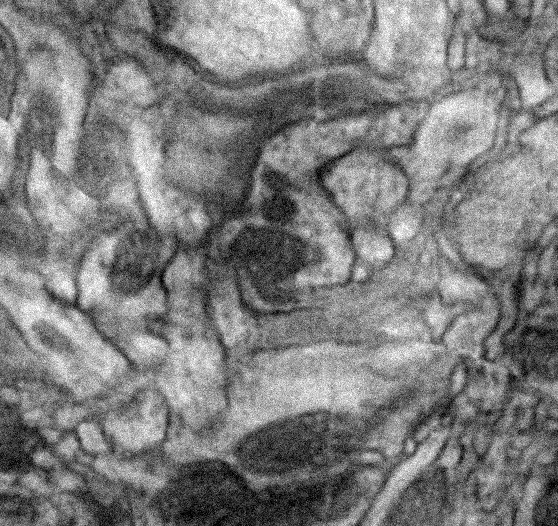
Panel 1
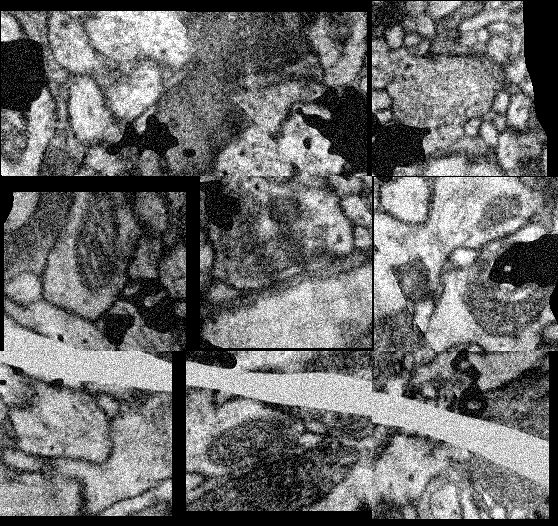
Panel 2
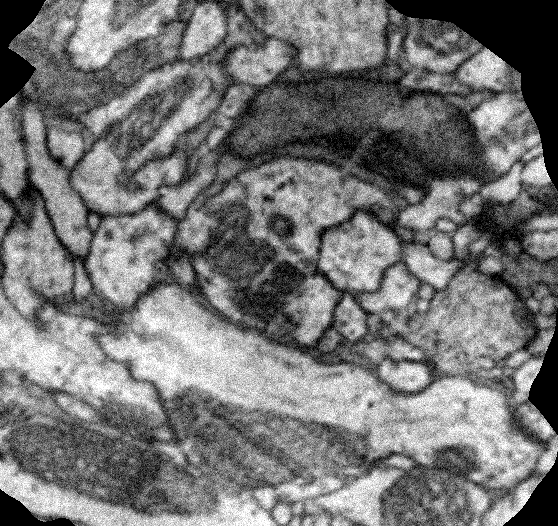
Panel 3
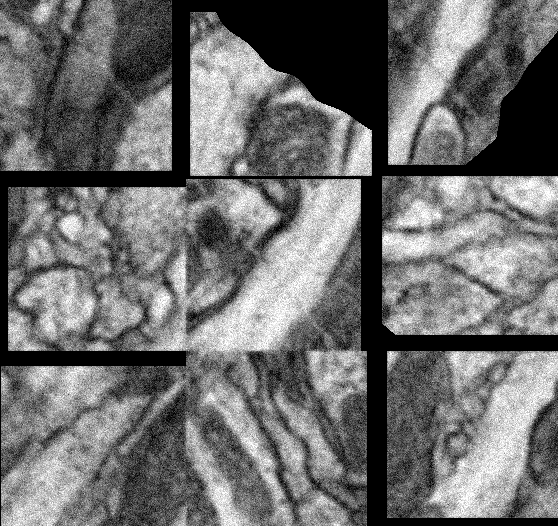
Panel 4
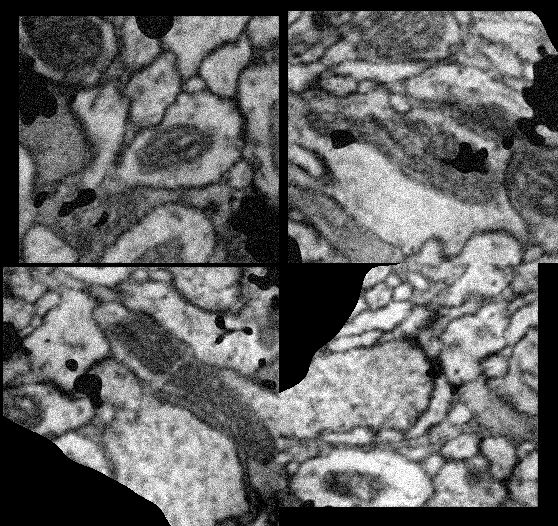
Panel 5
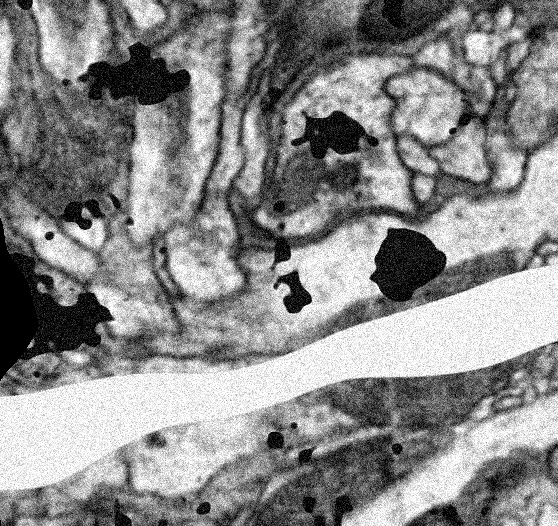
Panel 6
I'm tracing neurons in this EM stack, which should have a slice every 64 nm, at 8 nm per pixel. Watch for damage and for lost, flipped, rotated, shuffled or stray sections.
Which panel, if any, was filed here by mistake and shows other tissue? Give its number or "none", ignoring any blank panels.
none

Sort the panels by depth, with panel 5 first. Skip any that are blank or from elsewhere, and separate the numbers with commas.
5, 1, 2, 3, 4, 6

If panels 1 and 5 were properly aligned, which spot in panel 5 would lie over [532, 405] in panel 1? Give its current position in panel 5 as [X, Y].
[496, 264]

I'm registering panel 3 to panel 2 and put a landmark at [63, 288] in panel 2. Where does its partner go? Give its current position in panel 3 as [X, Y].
[89, 175]

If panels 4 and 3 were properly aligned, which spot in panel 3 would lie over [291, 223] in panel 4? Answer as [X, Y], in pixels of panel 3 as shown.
[306, 359]

